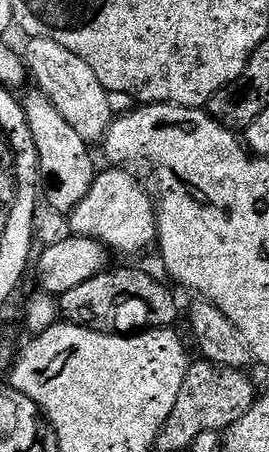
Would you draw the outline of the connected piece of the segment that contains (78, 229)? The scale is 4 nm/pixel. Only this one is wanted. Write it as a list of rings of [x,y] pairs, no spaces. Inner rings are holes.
[[[109,166],[106,169],[106,172],[98,171],[94,175],[91,190],[87,190],[87,198],[83,198],[83,202],[79,202],[79,206],[68,213],[68,231],[74,236],[96,240],[110,253],[122,252],[125,256],[133,256],[157,239],[155,200],[137,185],[135,177],[125,173],[124,167]]]

